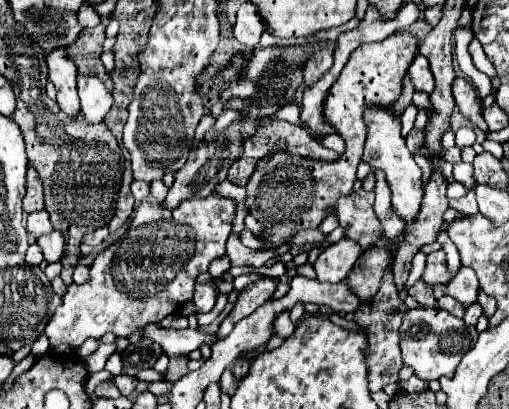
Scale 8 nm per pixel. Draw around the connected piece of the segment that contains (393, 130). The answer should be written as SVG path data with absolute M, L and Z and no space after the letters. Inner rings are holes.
M366 108L364 110L364 122L368 126L368 138L364 146L364 162L370 162L372 168L376 170L386 170L388 172L388 184L392 194L392 204L396 212L404 218L406 224L410 224L418 210L420 202L424 196L422 190L422 170L414 162L412 152L408 152L408 146L404 144L404 136L400 134L400 116L392 112L392 108Z

